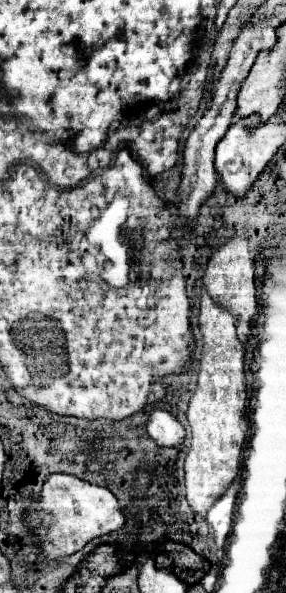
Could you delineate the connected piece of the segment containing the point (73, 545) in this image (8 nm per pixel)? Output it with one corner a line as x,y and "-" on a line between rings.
54,472
46,478
40,502
28,510
26,522
34,526
40,538
42,558
58,560
82,550
90,540
120,530
124,526
124,514
116,496
102,486
88,484
72,474

